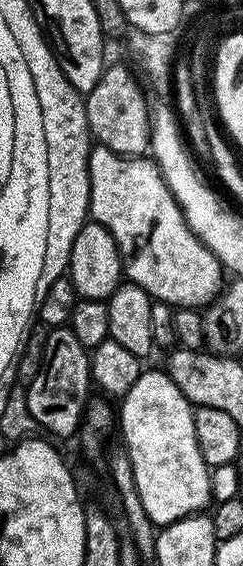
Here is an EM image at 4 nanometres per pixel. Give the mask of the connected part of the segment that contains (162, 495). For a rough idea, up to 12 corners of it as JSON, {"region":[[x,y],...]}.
{"region":[[148,368],[117,409],[145,515],[213,501],[195,409]]}

